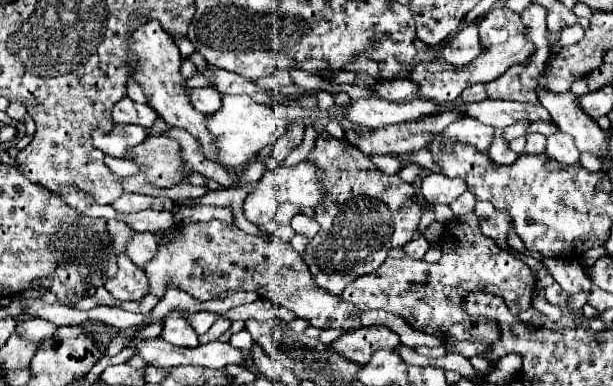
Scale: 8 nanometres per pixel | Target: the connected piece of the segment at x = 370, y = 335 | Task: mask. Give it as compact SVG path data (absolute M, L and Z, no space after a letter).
M368 326L342 334L334 348L356 364L366 364L376 350L394 350L400 344L400 336L386 326Z

